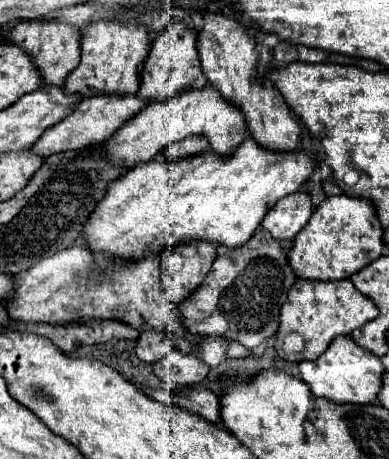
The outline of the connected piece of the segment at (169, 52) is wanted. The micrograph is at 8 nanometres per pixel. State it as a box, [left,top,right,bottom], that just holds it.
[140,22,206,100]

